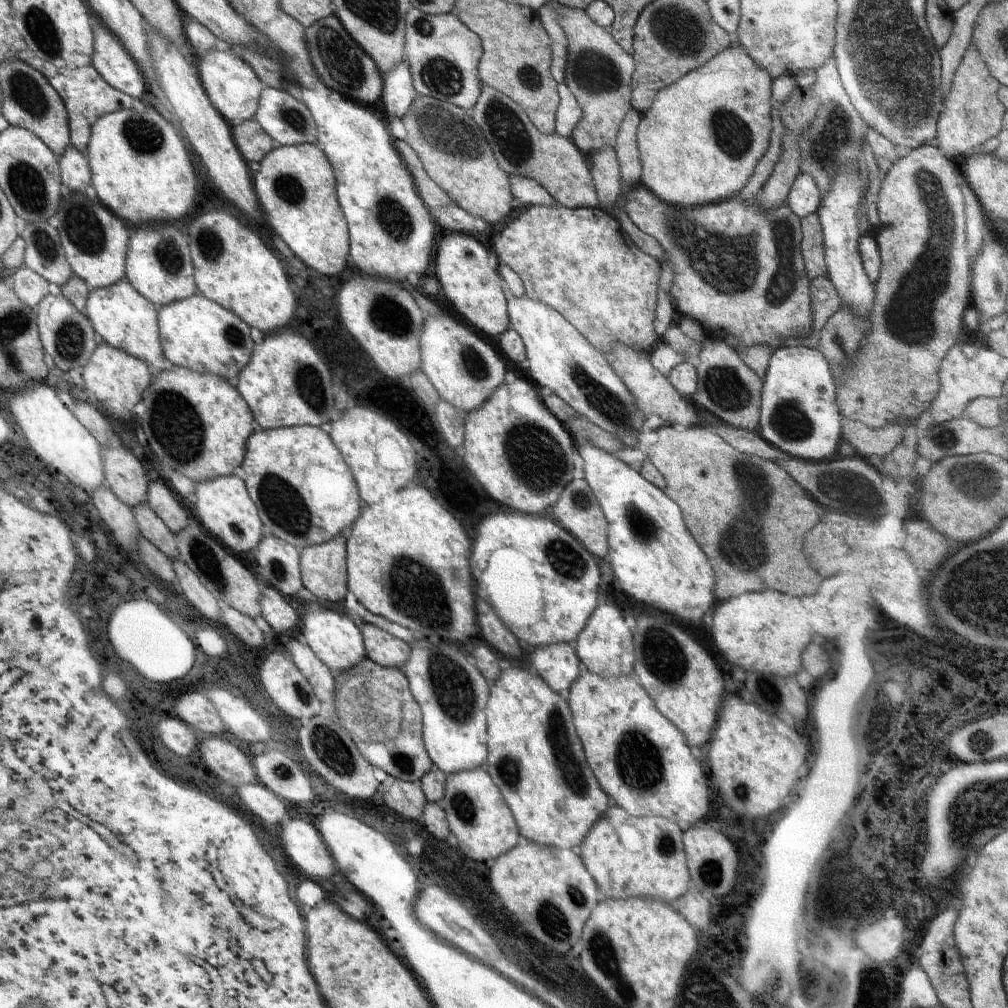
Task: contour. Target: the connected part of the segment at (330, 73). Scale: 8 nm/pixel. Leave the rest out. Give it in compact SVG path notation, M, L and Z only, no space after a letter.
M335 14L316 20L304 29L304 34L312 66L330 90L364 106L371 106L382 98L383 75L374 60L350 36Z

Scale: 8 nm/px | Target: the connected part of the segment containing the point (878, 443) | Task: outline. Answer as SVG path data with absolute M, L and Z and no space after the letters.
M841 418L841 438L848 442L853 454L866 459L872 455L884 457L888 456L896 446L902 442L902 430L913 424L914 421L904 420L904 422L894 422L892 426L884 426L880 430L868 428L866 424Z

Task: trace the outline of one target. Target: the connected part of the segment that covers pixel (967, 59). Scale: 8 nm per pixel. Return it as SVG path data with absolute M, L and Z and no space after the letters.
M970 44L964 51L962 60L956 69L950 92L944 99L944 110L938 117L936 140L938 149L946 158L958 162L971 156L975 148L998 136L1002 130L1002 119L1007 111L998 100L999 82L990 74L978 48Z

